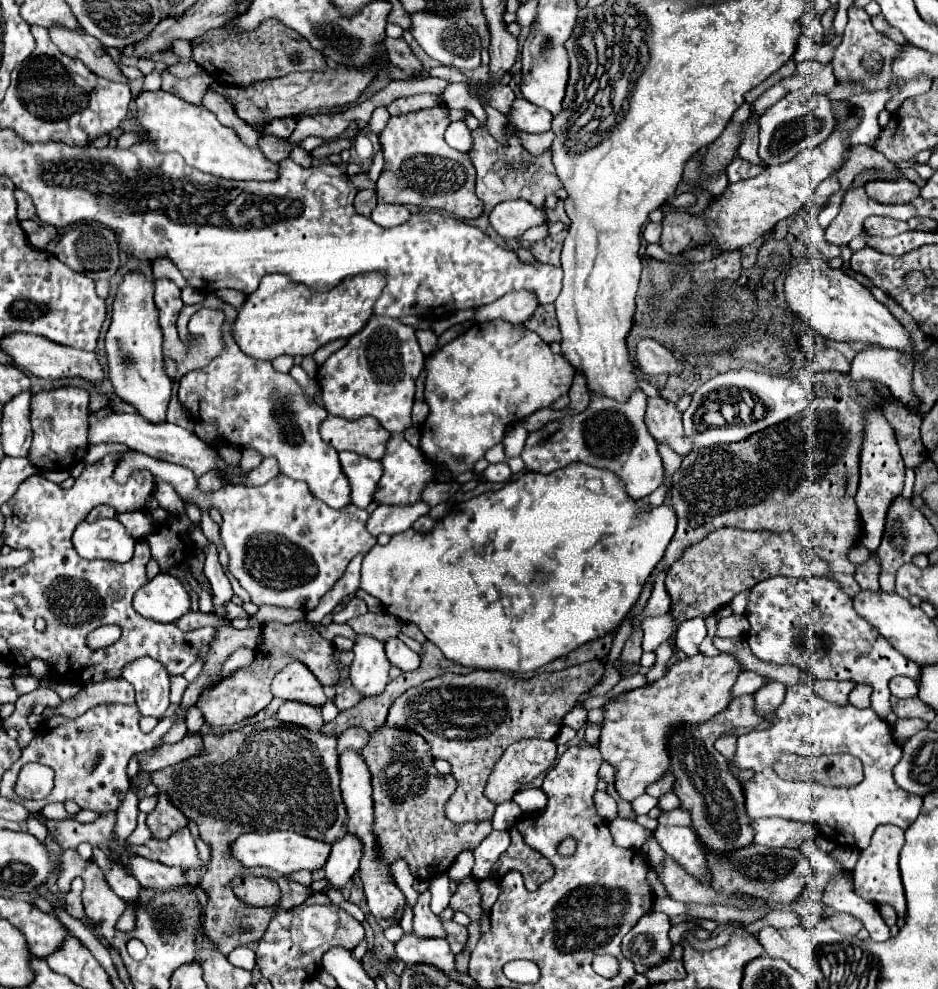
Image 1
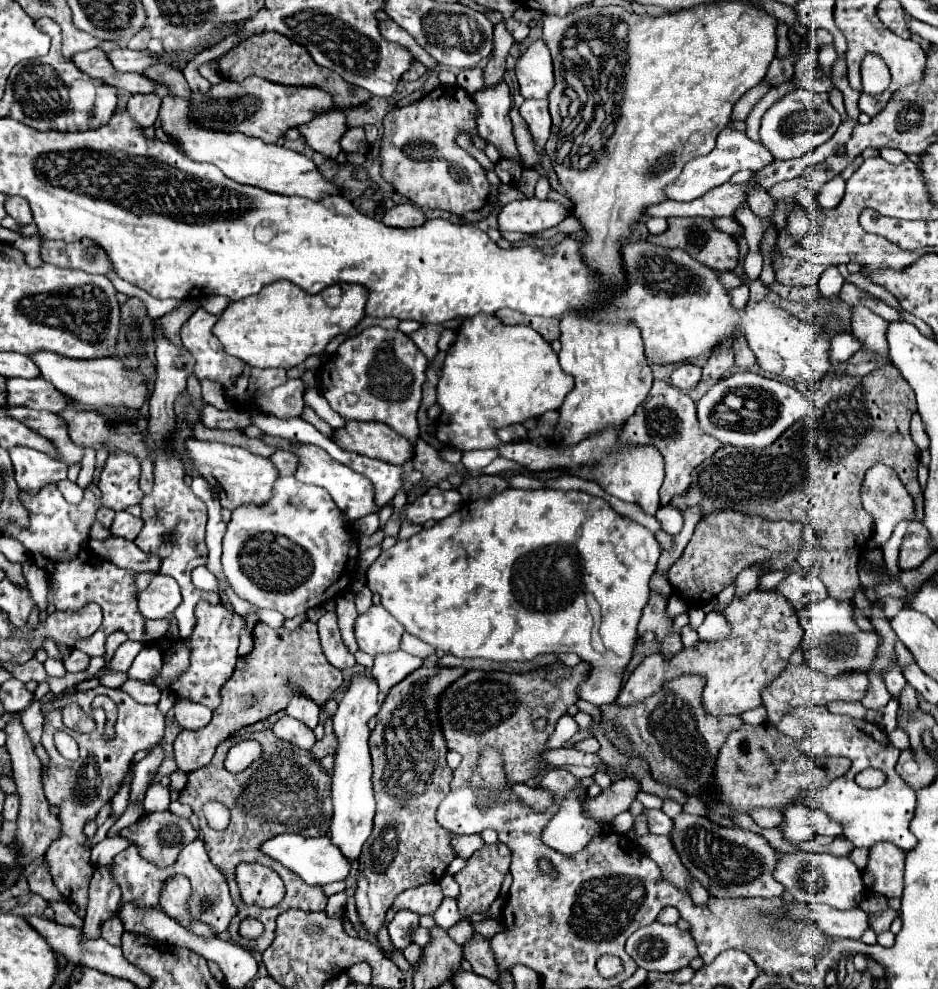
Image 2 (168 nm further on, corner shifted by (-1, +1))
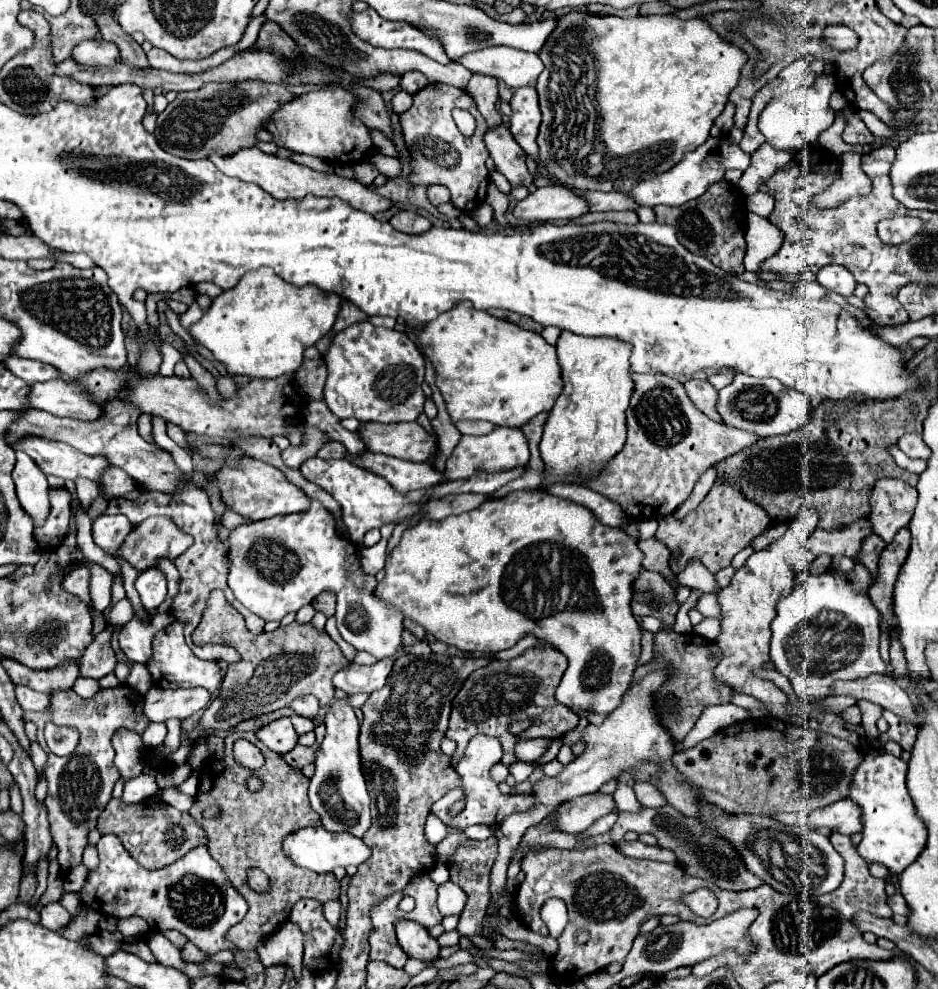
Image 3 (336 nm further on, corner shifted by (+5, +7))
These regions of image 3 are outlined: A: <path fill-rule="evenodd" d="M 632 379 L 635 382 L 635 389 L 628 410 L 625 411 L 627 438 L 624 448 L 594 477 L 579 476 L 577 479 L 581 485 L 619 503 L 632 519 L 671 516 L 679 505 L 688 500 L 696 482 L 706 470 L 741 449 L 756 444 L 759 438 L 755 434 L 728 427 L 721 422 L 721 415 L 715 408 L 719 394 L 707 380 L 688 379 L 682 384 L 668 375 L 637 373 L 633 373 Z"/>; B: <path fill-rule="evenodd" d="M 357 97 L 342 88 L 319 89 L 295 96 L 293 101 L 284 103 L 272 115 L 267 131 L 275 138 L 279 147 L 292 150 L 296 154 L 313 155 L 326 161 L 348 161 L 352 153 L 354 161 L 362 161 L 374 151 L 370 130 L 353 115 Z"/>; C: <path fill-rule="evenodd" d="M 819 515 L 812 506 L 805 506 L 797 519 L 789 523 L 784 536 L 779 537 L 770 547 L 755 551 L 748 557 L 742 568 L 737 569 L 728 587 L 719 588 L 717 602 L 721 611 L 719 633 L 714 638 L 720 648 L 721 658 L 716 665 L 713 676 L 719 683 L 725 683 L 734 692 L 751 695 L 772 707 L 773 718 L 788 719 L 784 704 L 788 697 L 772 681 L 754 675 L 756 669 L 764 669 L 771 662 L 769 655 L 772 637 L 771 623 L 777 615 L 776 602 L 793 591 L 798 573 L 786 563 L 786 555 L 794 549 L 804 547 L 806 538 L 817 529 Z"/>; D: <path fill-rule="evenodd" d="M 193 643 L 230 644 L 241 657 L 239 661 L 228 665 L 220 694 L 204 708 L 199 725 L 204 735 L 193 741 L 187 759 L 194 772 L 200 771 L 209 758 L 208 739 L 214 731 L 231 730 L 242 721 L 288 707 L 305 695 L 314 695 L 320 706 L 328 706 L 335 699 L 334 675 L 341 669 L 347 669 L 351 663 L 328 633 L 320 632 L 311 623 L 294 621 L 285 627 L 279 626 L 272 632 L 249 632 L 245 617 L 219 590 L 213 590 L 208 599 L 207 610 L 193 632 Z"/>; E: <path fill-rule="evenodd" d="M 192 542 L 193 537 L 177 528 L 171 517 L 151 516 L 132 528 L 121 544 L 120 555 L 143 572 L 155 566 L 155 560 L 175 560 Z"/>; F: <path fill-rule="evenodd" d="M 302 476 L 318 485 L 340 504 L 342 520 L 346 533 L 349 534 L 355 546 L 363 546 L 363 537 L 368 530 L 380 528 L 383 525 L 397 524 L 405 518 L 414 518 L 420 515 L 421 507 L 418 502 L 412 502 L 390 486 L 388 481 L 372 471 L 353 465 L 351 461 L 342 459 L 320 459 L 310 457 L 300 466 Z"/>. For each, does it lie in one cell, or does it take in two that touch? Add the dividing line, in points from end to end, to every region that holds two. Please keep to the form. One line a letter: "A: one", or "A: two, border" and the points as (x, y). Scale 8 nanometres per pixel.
A: two, border (683, 384), (683, 389), (689, 399), (709, 418), (720, 422)
B: one
C: one
D: one
E: one
F: one

